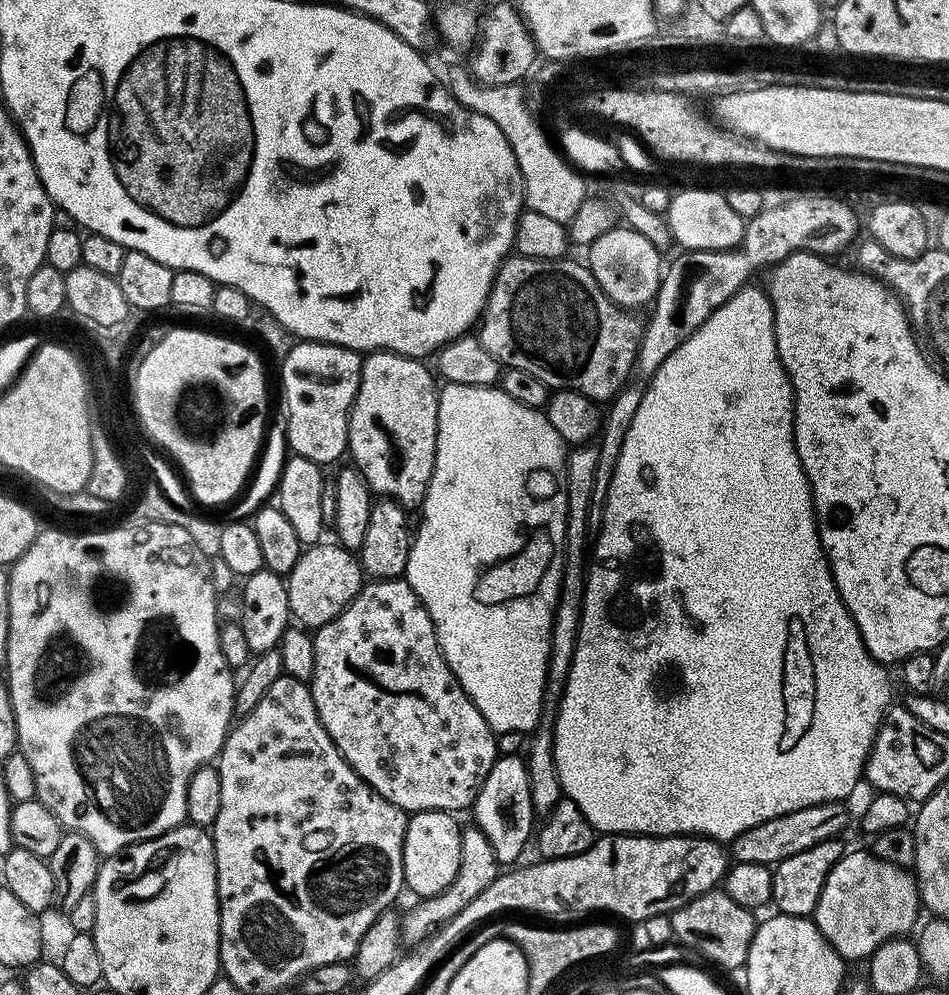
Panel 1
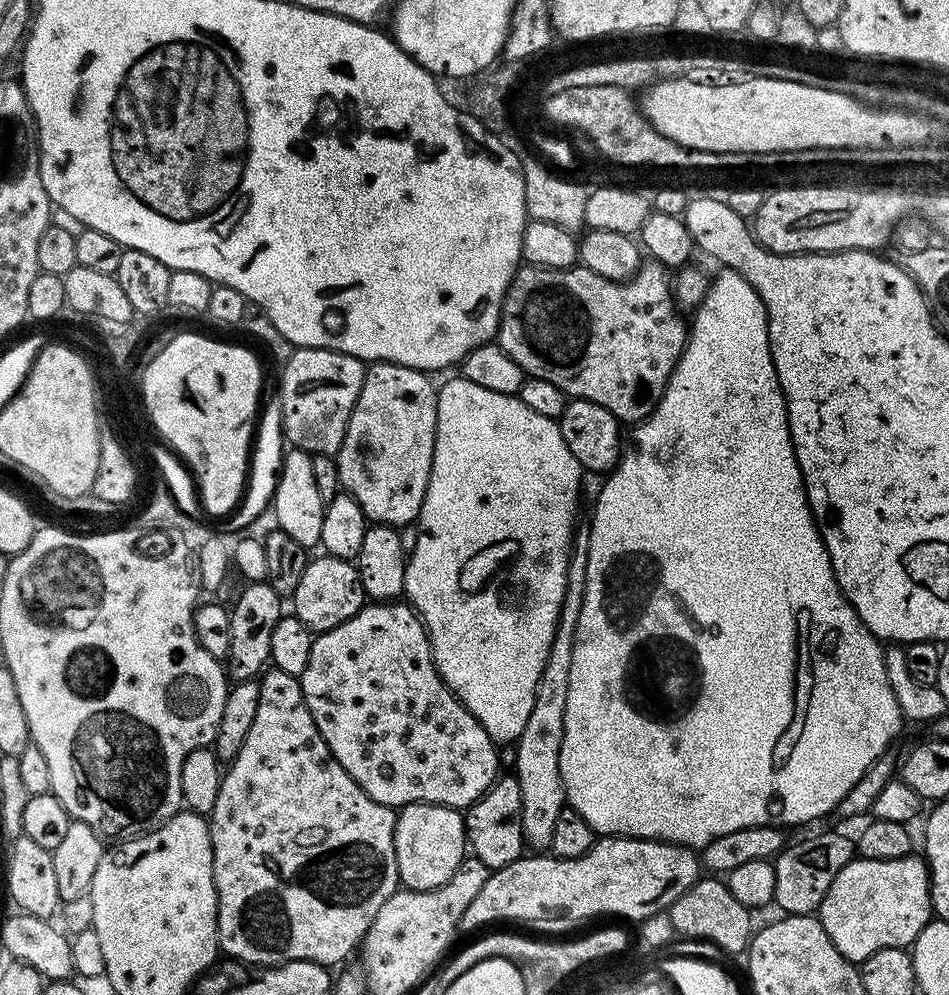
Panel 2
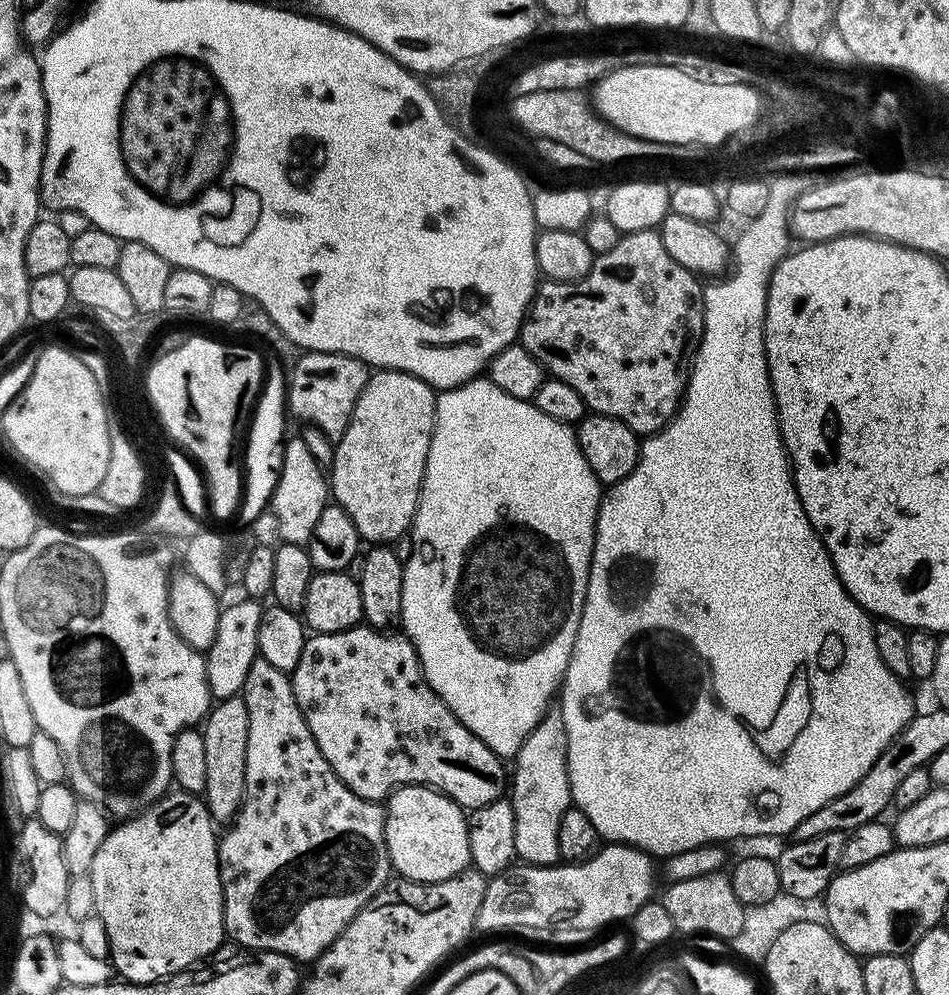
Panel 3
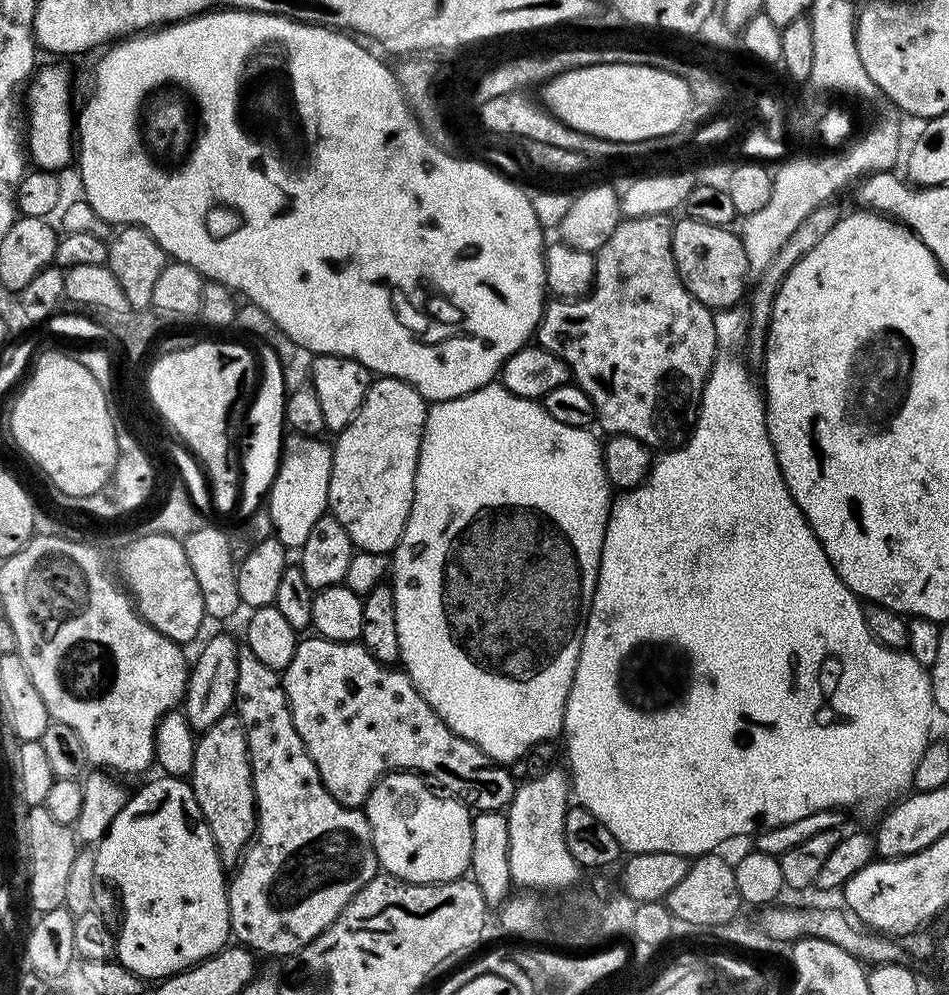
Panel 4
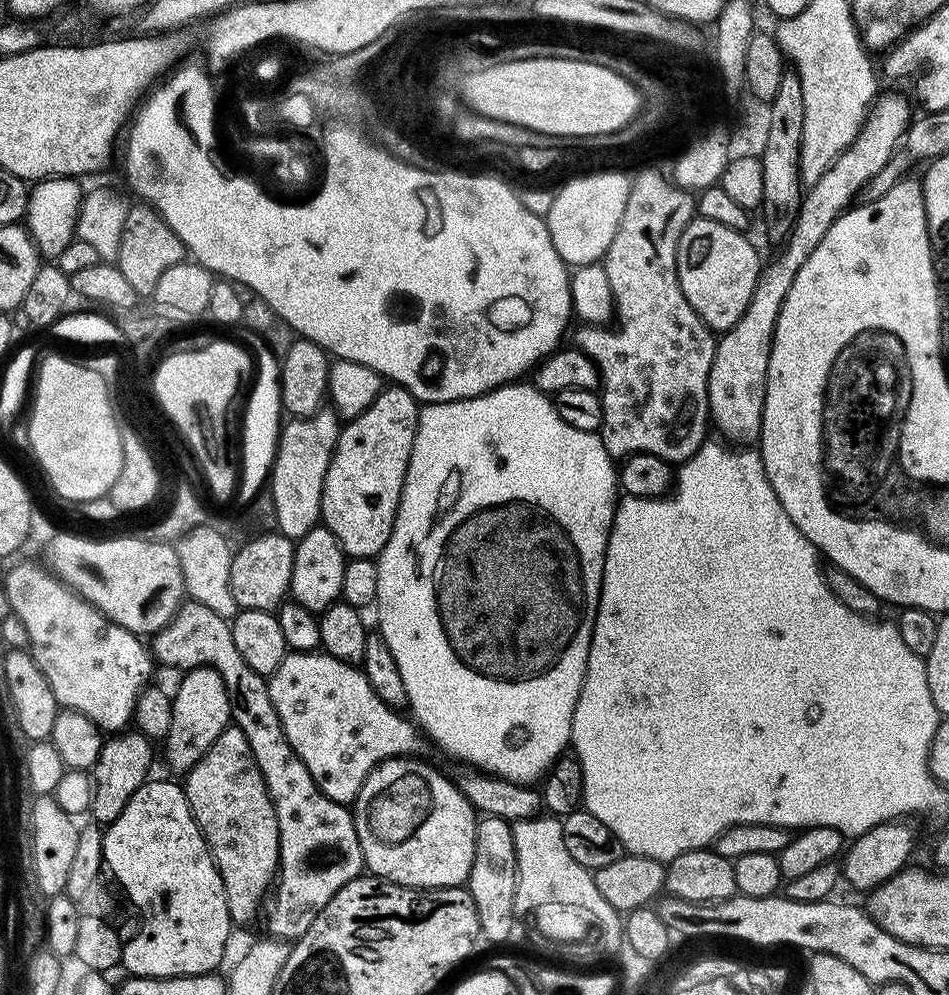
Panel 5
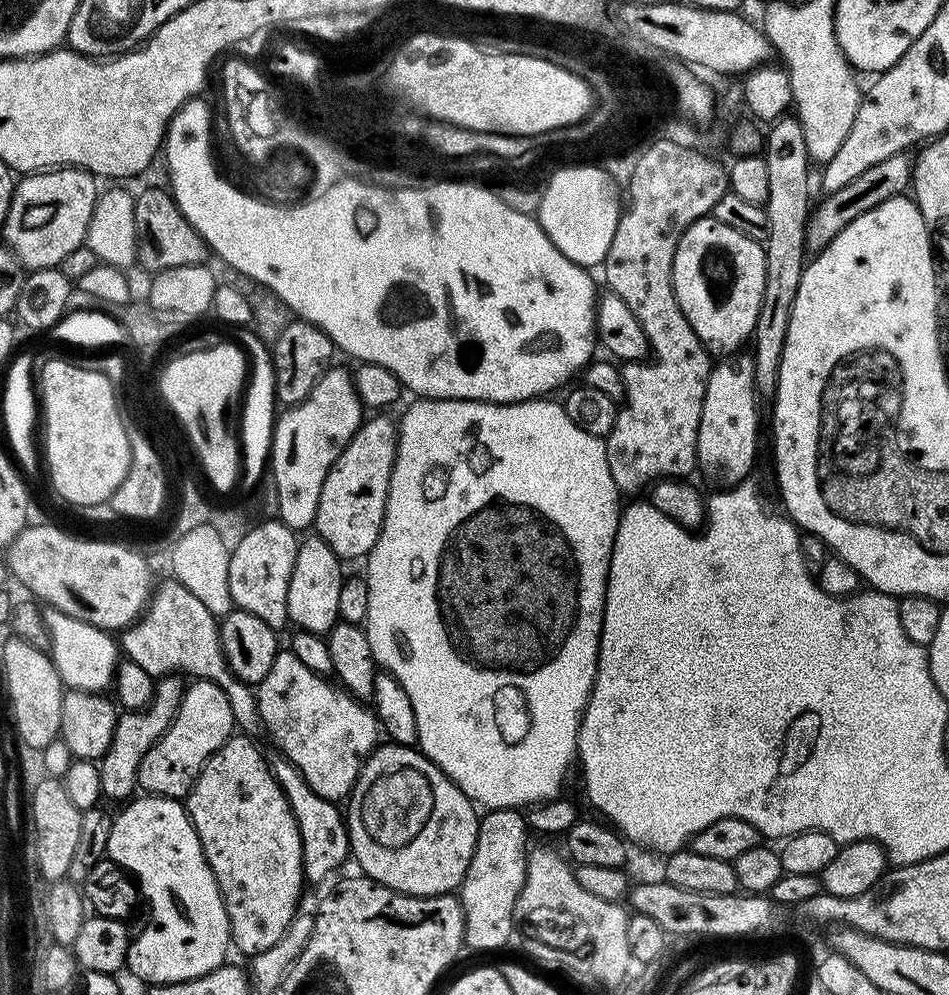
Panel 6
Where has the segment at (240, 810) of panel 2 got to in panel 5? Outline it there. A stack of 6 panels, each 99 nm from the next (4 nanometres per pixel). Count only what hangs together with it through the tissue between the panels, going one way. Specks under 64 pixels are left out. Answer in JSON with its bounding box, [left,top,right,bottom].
[151,602,365,942]

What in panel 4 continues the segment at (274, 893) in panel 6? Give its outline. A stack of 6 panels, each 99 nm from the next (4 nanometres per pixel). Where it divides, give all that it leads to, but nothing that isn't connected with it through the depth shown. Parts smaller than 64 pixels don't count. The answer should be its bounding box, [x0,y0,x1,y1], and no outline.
[190,714,256,866]

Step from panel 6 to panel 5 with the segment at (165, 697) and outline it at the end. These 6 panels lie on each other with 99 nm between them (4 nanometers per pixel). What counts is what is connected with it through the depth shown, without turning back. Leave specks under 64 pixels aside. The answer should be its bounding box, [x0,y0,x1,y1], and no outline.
[90,730,153,826]

